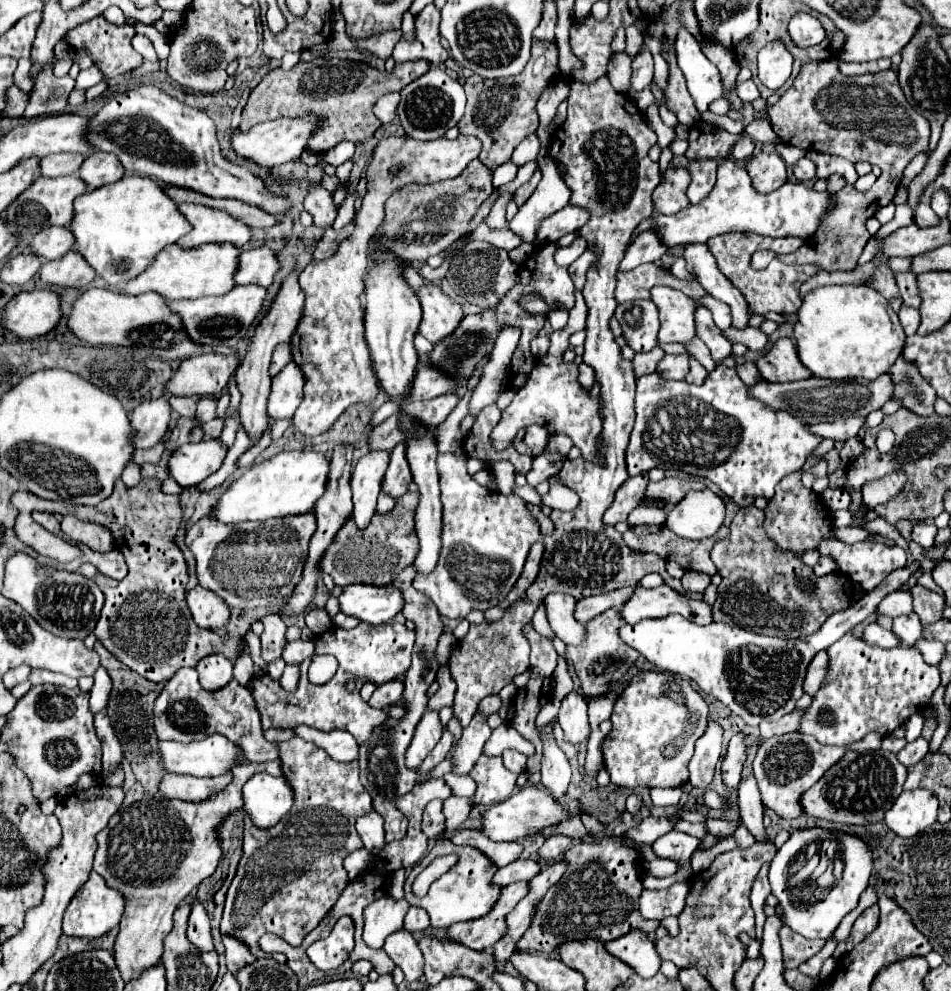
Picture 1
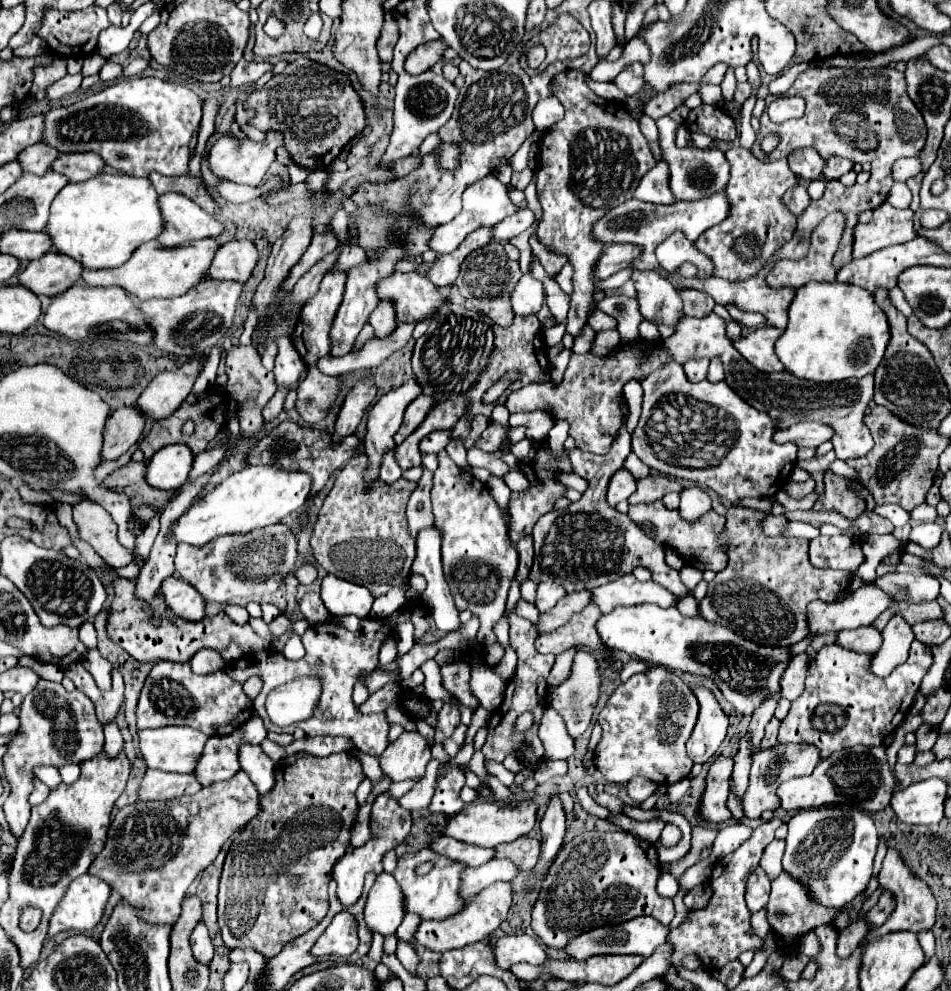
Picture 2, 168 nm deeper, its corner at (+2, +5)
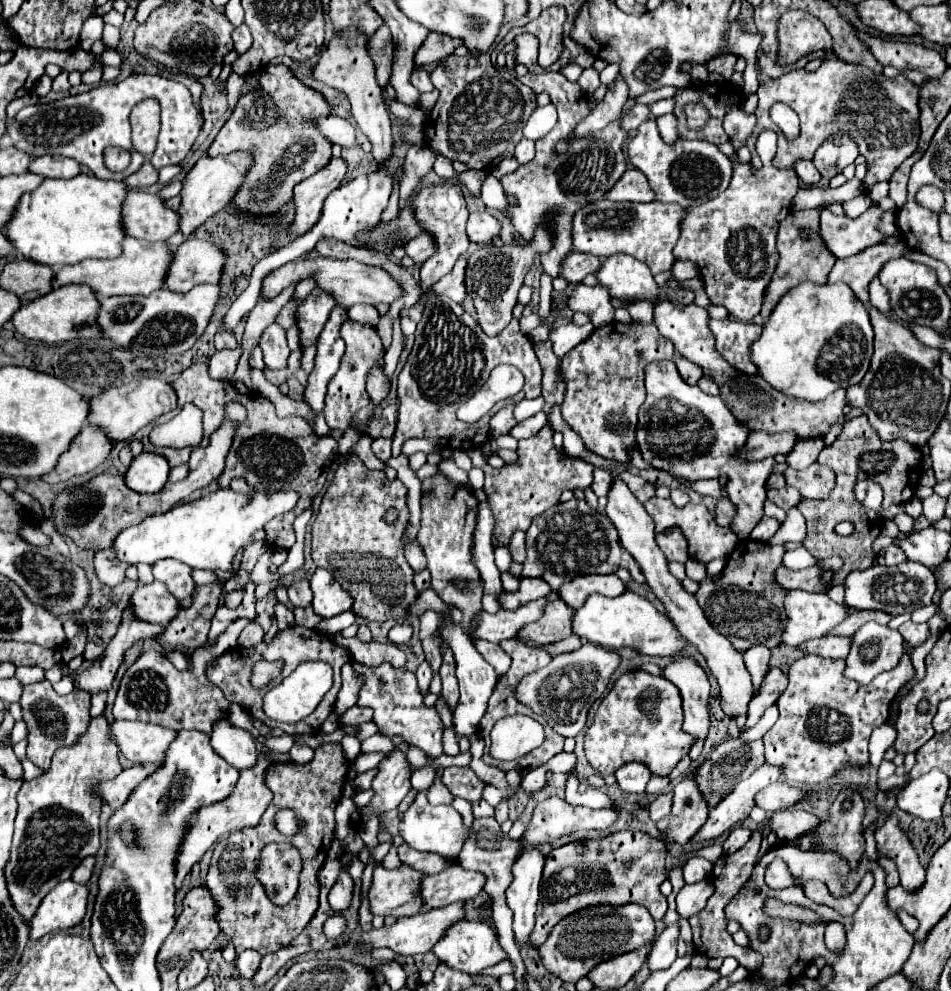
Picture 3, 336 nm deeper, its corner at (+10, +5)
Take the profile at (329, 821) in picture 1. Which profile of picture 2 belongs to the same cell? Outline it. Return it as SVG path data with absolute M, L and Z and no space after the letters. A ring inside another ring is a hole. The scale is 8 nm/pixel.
M299 752L295 756L287 756L287 760L281 760L275 766L275 786L271 792L261 796L263 812L233 838L223 864L219 880L219 926L223 942L229 950L249 948L271 958L279 954L287 942L309 932L325 918L329 910L327 884L335 862L345 856L345 848L349 846L351 828L357 814L355 790L363 780L365 774L361 762L349 754L317 758L307 752ZM291 876L299 876L299 888L291 888Z

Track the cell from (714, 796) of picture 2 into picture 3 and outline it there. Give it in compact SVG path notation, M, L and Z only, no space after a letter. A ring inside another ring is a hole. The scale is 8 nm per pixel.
M695 778L681 780L673 788L673 806L669 816L661 818L657 822L657 828L673 842L685 844L689 842L695 832L701 830L703 822L709 816L709 804L703 798L703 792L699 790Z

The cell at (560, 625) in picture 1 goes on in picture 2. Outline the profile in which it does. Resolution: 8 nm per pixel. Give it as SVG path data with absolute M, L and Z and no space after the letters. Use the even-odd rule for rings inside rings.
M539 582L537 584L537 598L535 598L535 606L539 612L547 612L551 610L557 600L561 600L565 596L565 588L555 584L555 582Z

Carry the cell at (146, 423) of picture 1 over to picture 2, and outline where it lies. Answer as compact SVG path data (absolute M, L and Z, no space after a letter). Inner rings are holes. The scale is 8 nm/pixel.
M133 408L113 410L107 418L107 428L103 430L103 456L101 460L117 460L133 444L137 444L145 426L145 418Z

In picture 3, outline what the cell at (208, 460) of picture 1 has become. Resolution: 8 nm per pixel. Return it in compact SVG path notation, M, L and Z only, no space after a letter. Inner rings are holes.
M141 452L133 458L125 476L125 484L139 494L155 494L167 484L169 472L171 466L165 456Z

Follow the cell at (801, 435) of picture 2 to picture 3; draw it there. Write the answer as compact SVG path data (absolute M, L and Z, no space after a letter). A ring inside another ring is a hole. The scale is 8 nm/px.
M751 432L747 440L747 448L743 452L743 458L747 460L763 460L767 456L777 454L789 454L793 446L797 444L799 436L795 432L779 432L779 434L767 434L767 432Z

